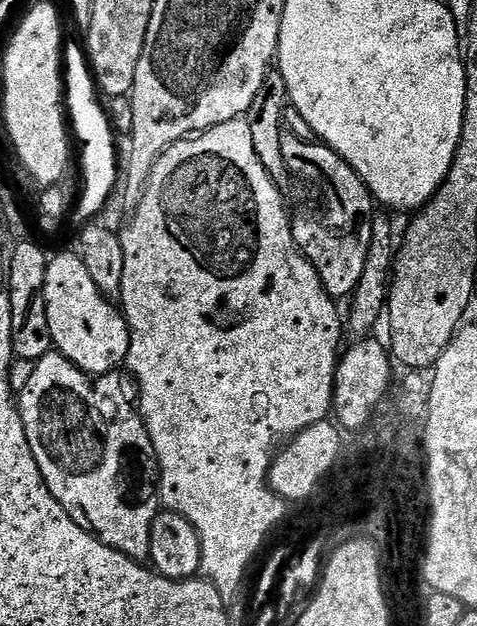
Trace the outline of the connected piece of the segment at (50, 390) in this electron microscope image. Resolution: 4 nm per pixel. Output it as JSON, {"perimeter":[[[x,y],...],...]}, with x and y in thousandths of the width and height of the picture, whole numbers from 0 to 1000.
{"perimeter":[[[103,564],[80,575],[73,575],[75,586],[57,594],[50,621],[40,626],[38,649],[42,665],[46,666],[46,679],[55,685],[55,704],[63,704],[63,717],[71,736],[80,736],[80,749],[88,756],[88,762],[96,768],[96,775],[105,781],[105,788],[122,799],[138,813],[138,819],[147,819],[147,826],[172,845],[193,850],[203,861],[210,861],[222,872],[252,880],[266,887],[268,891],[287,896],[310,893],[310,879],[314,877],[314,839],[323,832],[323,826],[331,819],[331,765],[323,752],[323,735],[327,732],[327,719],[319,716],[319,706],[310,696],[310,685],[302,679],[302,665],[291,655],[268,639],[268,631],[260,626],[260,618],[252,613],[249,597],[203,599],[199,602],[180,597],[176,593],[161,589],[136,567],[124,564]]]}

